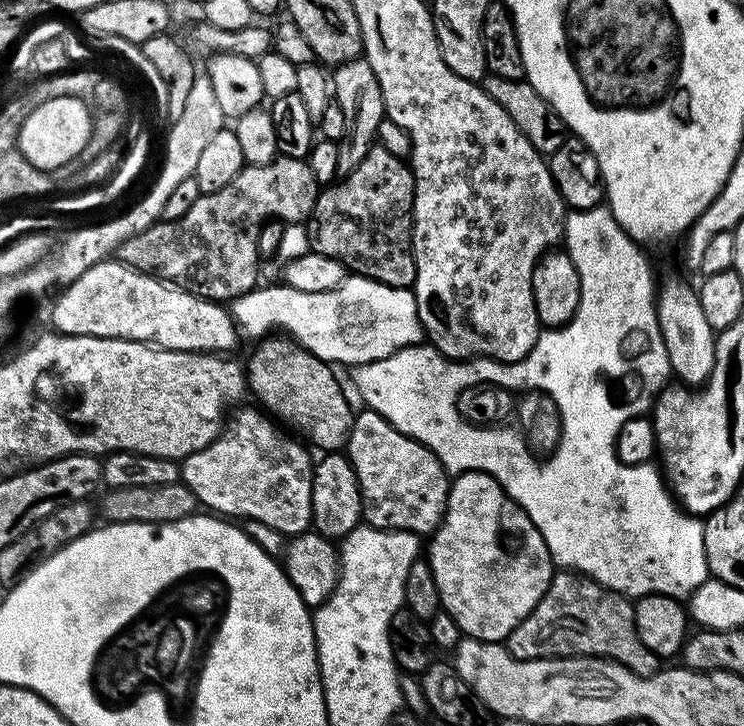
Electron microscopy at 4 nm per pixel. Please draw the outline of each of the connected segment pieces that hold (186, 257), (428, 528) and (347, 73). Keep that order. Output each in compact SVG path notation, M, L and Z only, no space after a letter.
M277 155L265 164L248 164L234 179L226 182L222 190L203 193L198 202L194 202L190 210L186 210L186 214L177 220L161 219L146 230L134 234L134 238L126 238L126 242L116 247L114 256L135 272L155 276L165 284L201 296L204 300L231 302L257 287L256 275L262 265L259 252L261 229L274 220L284 220L285 225L299 225L307 221L316 205L317 195L318 185L307 159Z
M371 410L357 411L348 432L346 455L354 466L362 498L363 523L371 528L383 528L390 532L414 532L421 538L431 537L444 520L448 505L450 476L438 457L412 436L398 431L390 422Z
M361 58L335 65L330 76L330 92L334 102L342 106L342 114L346 114L346 134L338 141L336 171L337 177L343 178L349 176L354 166L358 166L358 162L362 162L362 158L366 158L368 151L374 147L379 123L385 118L382 86L378 86L378 78L374 78L374 70L370 70L370 62Z

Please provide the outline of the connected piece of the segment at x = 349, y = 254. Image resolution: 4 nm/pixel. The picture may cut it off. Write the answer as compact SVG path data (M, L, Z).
M386 198L386 202L368 200L368 206L368 220L364 218L356 222L356 238L350 238L342 252L332 252L328 256L341 260L349 273L366 276L397 290L411 289L416 282L416 259L412 253L412 204L406 202L406 206L398 206Z

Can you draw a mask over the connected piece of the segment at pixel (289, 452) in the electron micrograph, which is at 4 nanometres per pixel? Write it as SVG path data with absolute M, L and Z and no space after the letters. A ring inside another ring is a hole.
M259 407L243 408L239 409L241 412L233 420L231 417L227 421L219 438L210 442L210 446L190 454L182 461L180 480L187 488L194 490L197 501L203 507L205 504L209 513L219 514L224 518L245 516L256 524L265 524L266 527L281 532L284 538L299 536L301 532L309 531L312 523L313 457L308 457L309 449L299 439L291 440L287 436L289 433L275 419L265 415Z

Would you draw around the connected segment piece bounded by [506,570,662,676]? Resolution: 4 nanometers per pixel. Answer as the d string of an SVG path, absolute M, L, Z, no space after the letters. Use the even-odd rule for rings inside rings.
M571 570L557 571L557 576L554 575L547 581L547 588L545 593L542 594L533 604L532 613L529 611L524 617L524 621L513 630L506 639L506 647L508 653L514 658L522 660L538 659L540 657L572 657L572 656L596 656L604 657L607 660L614 660L625 667L630 669L634 674L640 676L654 675L662 668L661 657L655 656L650 650L646 650L646 646L642 646L642 638L638 638L638 630L634 622L634 604L629 597L624 596L621 592L616 592L613 588L604 588L596 580L592 580L586 575Z

